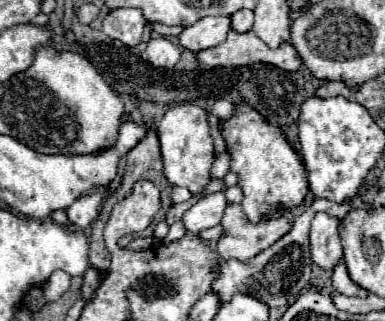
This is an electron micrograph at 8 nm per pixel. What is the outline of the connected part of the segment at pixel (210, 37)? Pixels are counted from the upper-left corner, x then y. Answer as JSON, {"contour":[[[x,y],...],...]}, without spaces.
{"contour":[[[208,16],[188,26],[180,34],[180,44],[192,52],[214,48],[226,40],[230,30],[230,16]]]}

